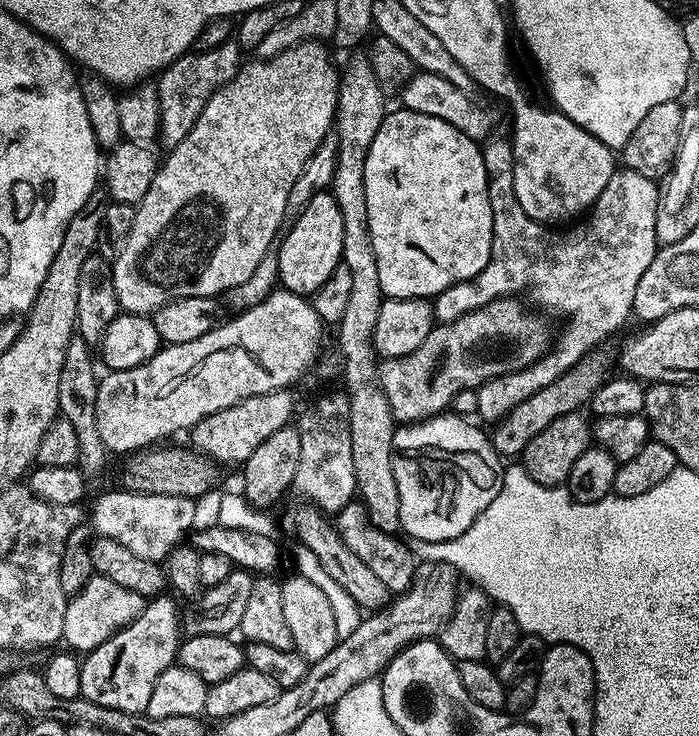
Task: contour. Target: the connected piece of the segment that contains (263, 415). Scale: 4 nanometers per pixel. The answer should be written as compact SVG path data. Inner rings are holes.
M281 390L258 394L234 406L226 406L226 410L218 410L218 414L203 416L190 429L193 440L191 443L217 462L226 464L233 460L236 466L243 465L244 461L250 458L250 454L254 454L254 450L258 450L258 446L262 446L262 442L270 438L270 434L275 434L277 430L289 427L293 423L297 408L296 400L290 393L291 391ZM292 411L294 411L293 416Z

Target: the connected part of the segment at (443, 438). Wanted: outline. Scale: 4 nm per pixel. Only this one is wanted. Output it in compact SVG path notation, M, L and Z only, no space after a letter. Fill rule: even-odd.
M441 414L439 416L431 416L429 420L417 420L415 422L408 422L405 423L403 426L397 427L396 433L394 434L394 442L392 443L394 449L392 454L392 465L394 466L394 482L398 482L398 506L400 507L400 526L405 533L407 531L409 532L409 537L411 537L412 540L425 540L426 542L446 542L447 540L453 540L454 538L458 538L466 530L470 530L470 526L478 518L478 514L482 514L486 510L486 506L490 506L490 502L494 502L494 498L498 494L498 490L500 489L500 487L502 486L502 482L504 481L504 468L502 467L502 457L500 453L497 452L496 447L492 445L489 433L487 431L483 432L483 430L480 428L475 428L472 423L473 421L471 419L462 416L457 416L455 414Z

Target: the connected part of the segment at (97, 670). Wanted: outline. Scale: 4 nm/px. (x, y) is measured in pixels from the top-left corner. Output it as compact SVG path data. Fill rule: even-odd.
M161 594L155 598L149 599L144 605L142 614L138 618L134 618L134 622L130 622L130 626L126 626L120 632L115 632L106 642L102 642L102 646L98 646L93 652L87 653L87 655L83 657L80 666L82 670L82 690L80 694L85 700L98 702L98 706L106 706L110 710L122 710L123 712L135 712L137 714L147 713L150 694L154 694L154 682L158 682L162 670L173 667L174 661L176 660L176 649L180 647L180 641L182 639L182 620L178 615L178 608L176 612L176 604L171 598L173 599L171 595Z

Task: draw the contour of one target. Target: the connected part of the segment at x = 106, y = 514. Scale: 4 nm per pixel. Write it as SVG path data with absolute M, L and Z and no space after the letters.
M119 491L97 498L92 508L92 524L99 535L122 542L122 546L127 546L133 554L163 562L170 550L174 550L193 531L197 504L193 497Z

